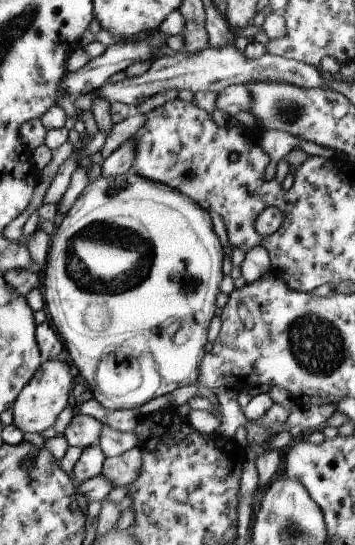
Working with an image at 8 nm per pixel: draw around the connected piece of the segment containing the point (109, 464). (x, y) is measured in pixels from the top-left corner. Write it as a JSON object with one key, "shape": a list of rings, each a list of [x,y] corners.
{"shape":[[[133,446],[120,456],[105,457],[100,474],[115,487],[126,487],[137,480],[141,470],[141,448]]]}

